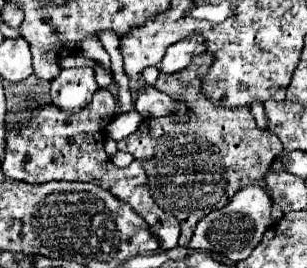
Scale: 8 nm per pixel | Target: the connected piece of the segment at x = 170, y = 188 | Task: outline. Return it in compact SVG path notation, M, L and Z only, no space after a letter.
M203 53L199 57L193 57L187 69L181 69L179 73L171 73L167 77L159 75L159 81L155 83L159 91L185 91L185 103L191 105L193 111L189 123L173 123L171 117L145 119L133 135L117 141L117 147L121 151L131 153L143 163L149 175L151 195L155 203L179 219L179 247L185 247L191 241L193 229L201 217L227 205L241 187L265 187L263 177L267 175L273 159L283 149L279 137L257 127L249 107L223 109L221 105L215 105L203 97L203 73L207 73L213 61L215 57L211 57L211 53Z

